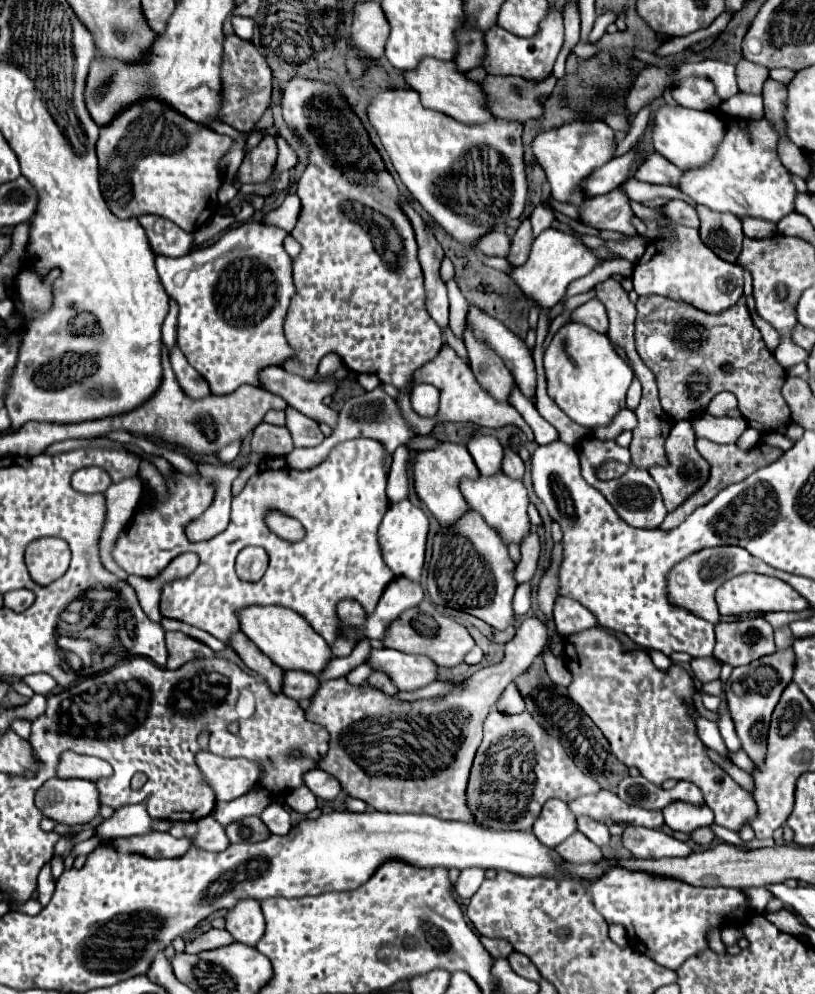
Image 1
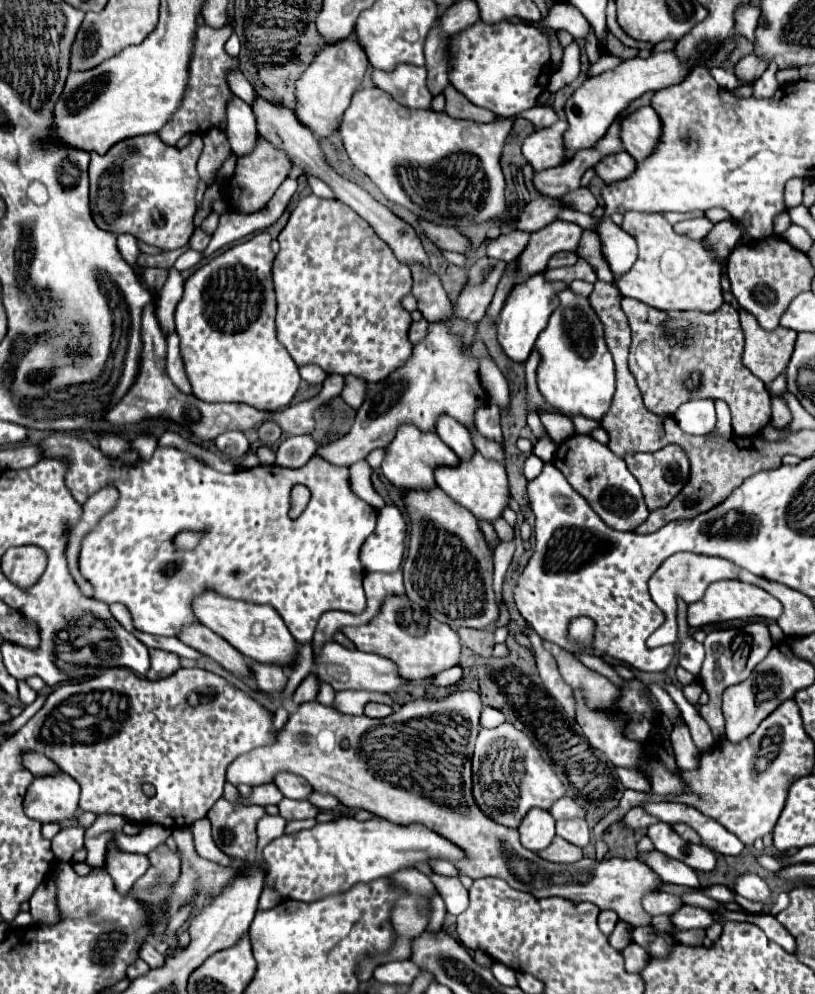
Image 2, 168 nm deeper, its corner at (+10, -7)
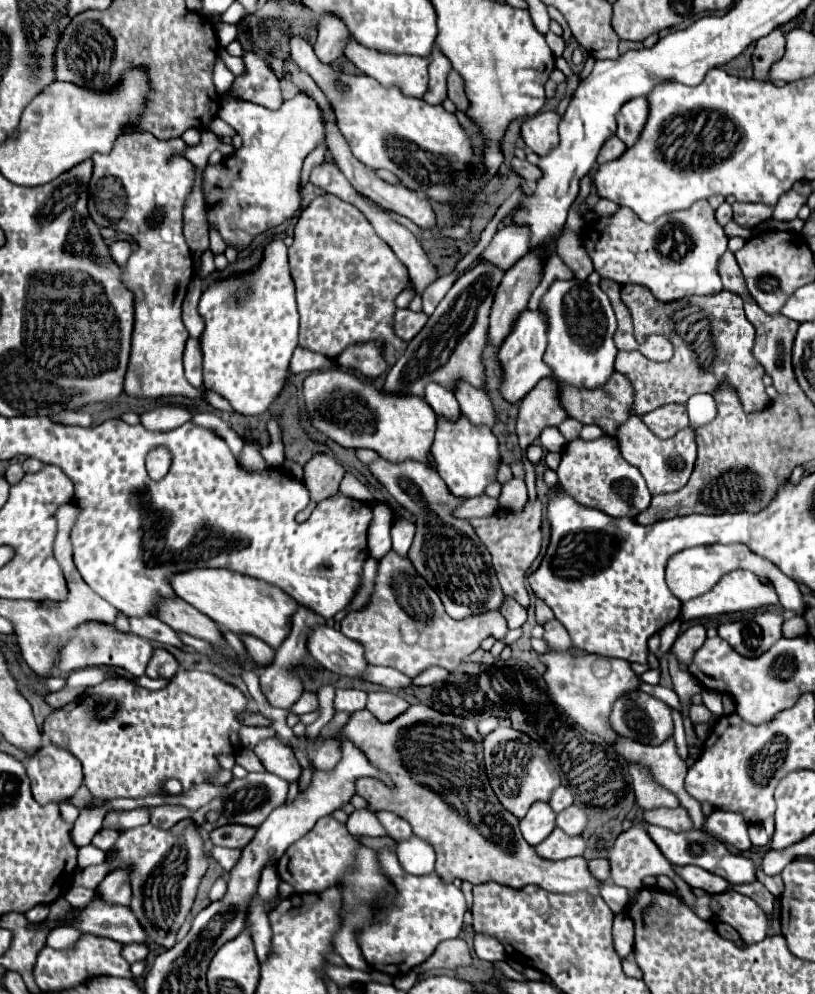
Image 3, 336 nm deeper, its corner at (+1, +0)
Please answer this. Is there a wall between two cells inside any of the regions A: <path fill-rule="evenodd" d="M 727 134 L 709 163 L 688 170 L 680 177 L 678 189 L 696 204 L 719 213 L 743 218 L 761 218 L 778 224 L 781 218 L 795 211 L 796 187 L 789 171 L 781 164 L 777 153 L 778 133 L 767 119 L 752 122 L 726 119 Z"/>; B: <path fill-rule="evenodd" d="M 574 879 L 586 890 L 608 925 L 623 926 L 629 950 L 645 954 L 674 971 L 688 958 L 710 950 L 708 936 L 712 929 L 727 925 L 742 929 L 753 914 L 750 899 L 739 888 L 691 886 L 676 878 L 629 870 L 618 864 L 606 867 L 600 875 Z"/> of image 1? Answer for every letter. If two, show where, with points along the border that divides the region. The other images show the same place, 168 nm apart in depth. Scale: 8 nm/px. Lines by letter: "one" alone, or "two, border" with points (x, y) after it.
A: one
B: one

